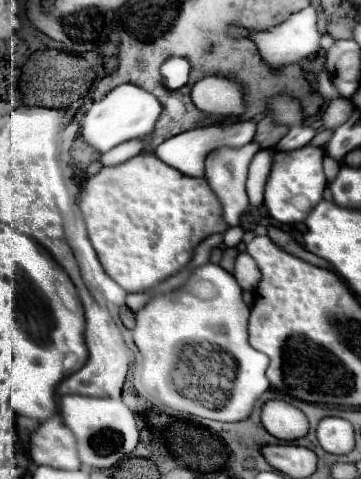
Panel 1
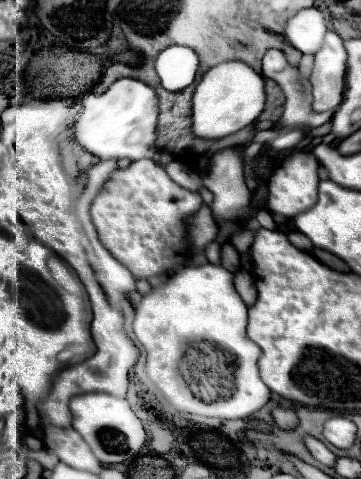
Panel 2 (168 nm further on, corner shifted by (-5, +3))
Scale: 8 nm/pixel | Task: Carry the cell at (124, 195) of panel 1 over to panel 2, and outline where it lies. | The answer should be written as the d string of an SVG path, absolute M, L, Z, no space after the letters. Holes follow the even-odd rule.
M139 160L131 162L125 170L113 172L111 180L91 204L91 220L103 246L107 246L107 250L123 262L135 278L151 278L173 270L177 264L187 264L183 222L187 216L195 214L201 204L201 196L183 190L169 180L163 166L153 160Z

